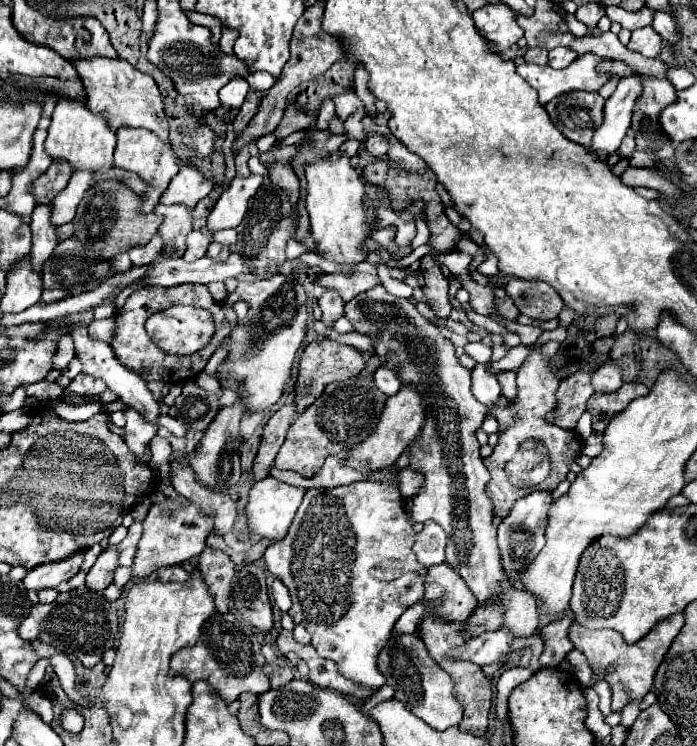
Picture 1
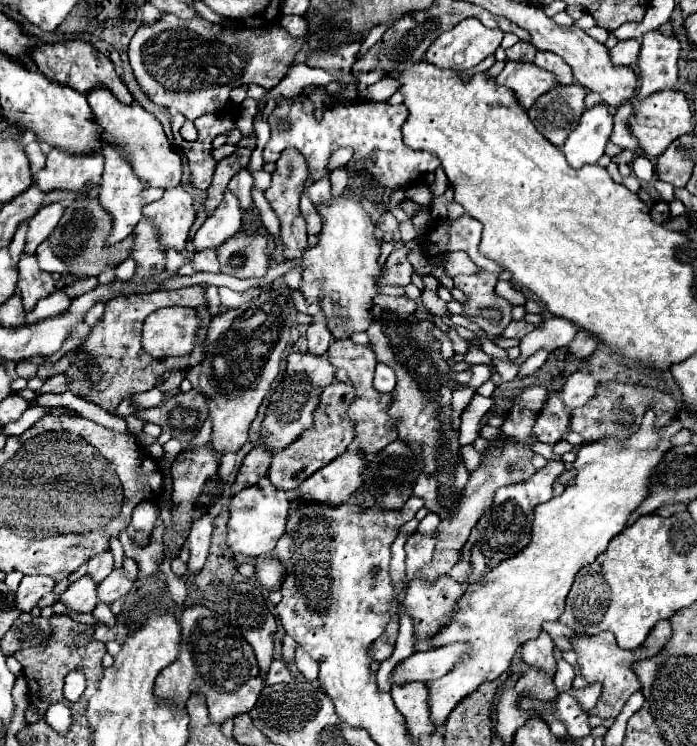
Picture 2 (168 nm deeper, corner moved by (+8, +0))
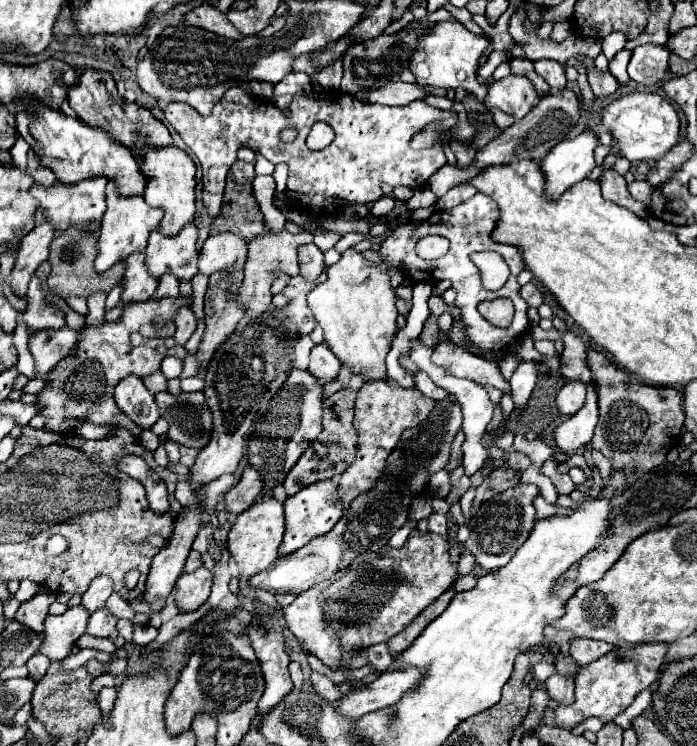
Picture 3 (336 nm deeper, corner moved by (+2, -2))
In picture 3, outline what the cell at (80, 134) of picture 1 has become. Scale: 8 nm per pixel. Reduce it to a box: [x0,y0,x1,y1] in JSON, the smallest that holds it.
[31,176,107,232]

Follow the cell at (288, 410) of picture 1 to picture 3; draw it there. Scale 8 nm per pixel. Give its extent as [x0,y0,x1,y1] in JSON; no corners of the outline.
[225,466,263,514]

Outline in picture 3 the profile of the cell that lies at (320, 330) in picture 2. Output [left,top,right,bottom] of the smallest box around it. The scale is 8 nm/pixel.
[309,342,341,384]

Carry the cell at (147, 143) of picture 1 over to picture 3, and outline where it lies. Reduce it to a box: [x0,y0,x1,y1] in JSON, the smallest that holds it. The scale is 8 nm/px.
[95,180,163,272]

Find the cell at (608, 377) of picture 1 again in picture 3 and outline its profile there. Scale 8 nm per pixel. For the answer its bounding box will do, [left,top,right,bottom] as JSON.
[557,380,587,416]

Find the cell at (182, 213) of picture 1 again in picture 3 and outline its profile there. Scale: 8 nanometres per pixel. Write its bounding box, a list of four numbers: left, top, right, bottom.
[121,252,159,304]

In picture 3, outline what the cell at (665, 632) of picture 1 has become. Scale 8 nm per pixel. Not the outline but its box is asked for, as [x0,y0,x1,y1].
[555,642,669,730]

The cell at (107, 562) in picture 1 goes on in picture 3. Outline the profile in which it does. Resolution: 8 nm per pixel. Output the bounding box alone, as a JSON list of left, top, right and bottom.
[39,604,89,660]

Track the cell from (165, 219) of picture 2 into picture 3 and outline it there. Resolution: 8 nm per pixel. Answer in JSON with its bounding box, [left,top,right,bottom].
[145,224,197,280]

